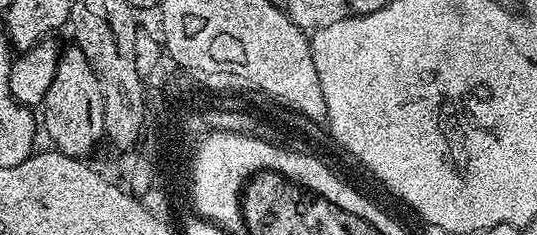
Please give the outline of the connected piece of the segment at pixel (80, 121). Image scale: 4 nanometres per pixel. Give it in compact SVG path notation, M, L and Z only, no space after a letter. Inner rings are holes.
M77 48L69 49L61 51L56 76L52 76L52 84L46 93L44 109L41 111L43 114L40 114L40 118L44 123L44 134L46 130L47 136L54 141L51 142L53 149L60 154L85 159L86 153L98 141L103 141L106 133L104 96L98 83L98 77L86 61L84 52Z

